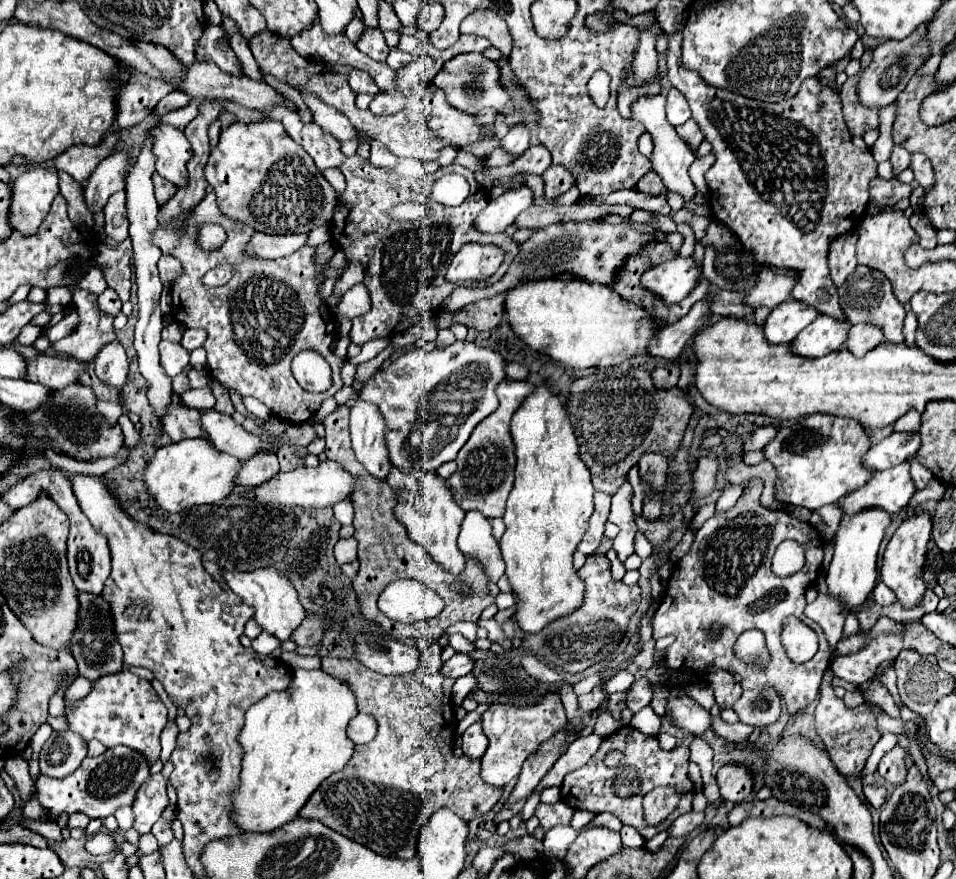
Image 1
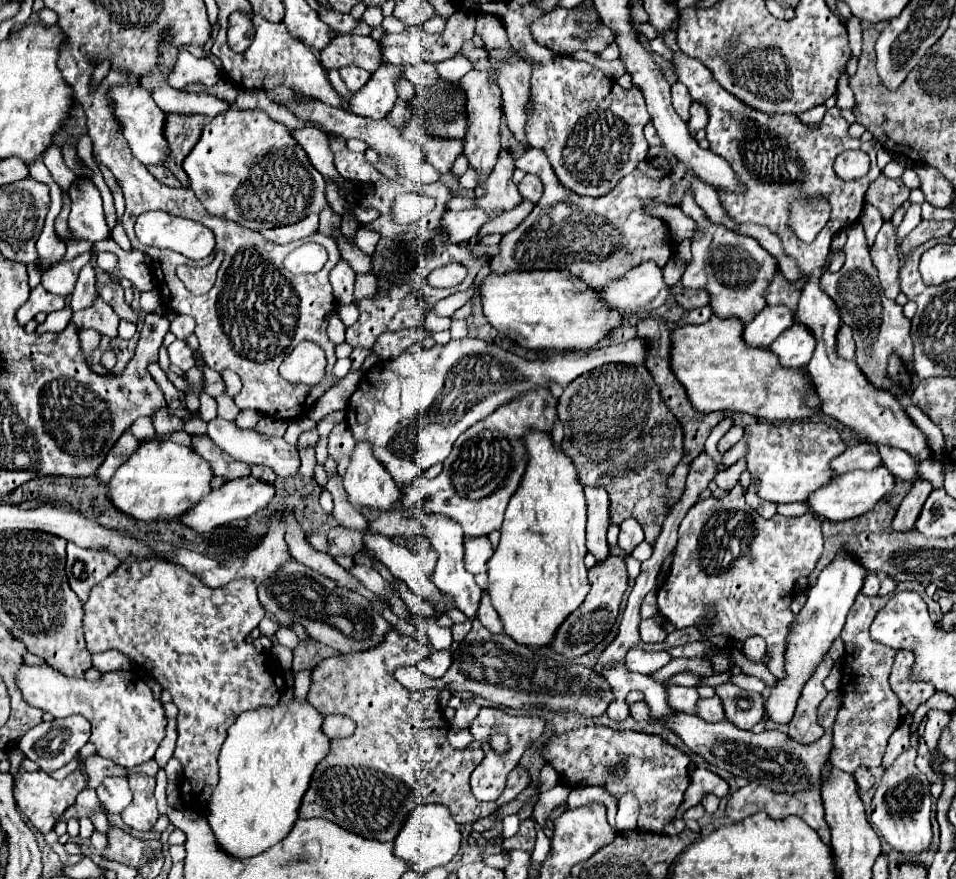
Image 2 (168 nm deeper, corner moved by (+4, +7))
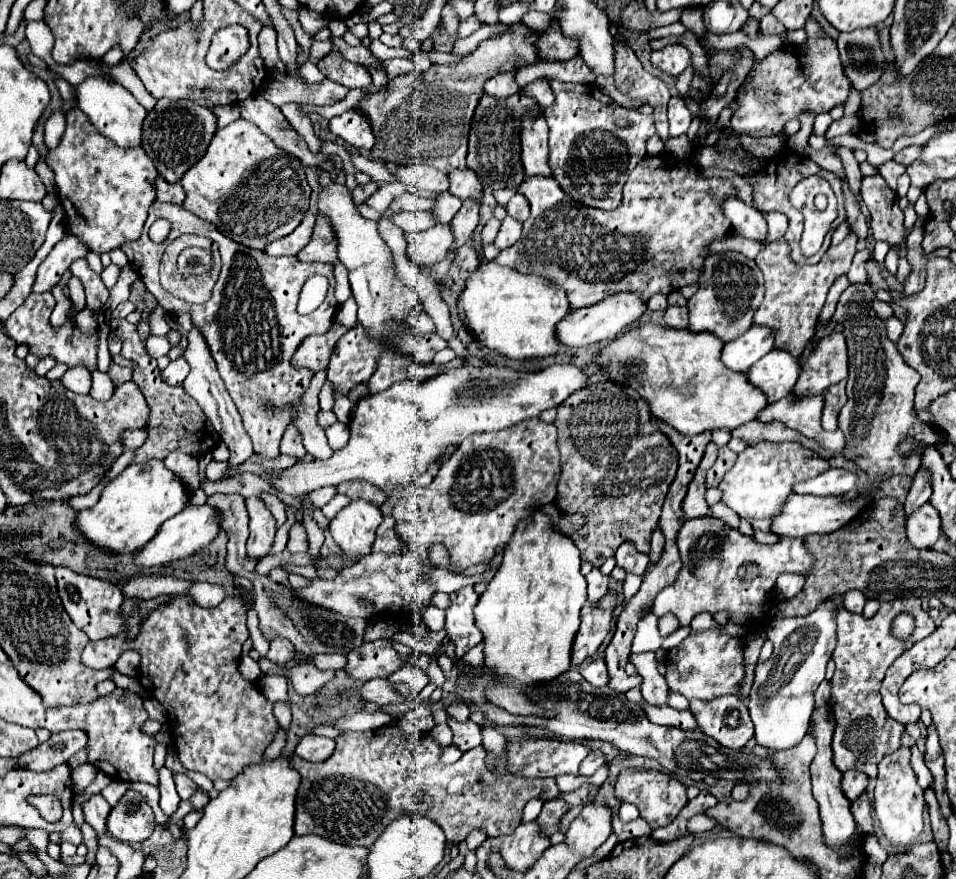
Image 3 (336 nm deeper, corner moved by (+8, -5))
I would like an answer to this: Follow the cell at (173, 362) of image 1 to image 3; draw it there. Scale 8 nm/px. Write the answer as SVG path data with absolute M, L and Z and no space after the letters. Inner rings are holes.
M182 357L182 359L176 359L176 361L172 361L166 369L162 369L160 373L162 373L162 379L164 379L168 385L178 387L178 385L182 385L182 381L184 381L186 375L188 375L188 363L184 361L184 357Z

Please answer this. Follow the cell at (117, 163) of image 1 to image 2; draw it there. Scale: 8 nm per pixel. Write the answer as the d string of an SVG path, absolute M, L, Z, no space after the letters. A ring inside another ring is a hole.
M76 179L70 187L70 197L72 197L72 211L68 227L72 231L72 237L86 239L90 243L108 239L112 233L104 217L98 187L90 179Z

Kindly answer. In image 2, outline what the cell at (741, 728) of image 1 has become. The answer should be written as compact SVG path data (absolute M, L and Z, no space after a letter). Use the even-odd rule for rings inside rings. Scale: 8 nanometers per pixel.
M666 685L668 689L668 701L674 703L674 709L680 709L682 713L690 713L690 715L698 715L696 707L700 701L698 689L686 689L686 687L678 687L678 685Z

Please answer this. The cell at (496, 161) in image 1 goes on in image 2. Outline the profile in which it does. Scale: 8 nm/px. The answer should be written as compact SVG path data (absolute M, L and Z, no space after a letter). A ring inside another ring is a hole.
M468 165L468 171L460 177L460 183L464 189L474 189L478 185L478 171L474 171L474 167Z

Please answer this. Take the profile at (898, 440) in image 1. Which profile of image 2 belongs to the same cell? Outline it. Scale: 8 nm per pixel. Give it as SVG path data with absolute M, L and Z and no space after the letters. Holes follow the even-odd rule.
M856 443L832 461L832 469L836 473L848 473L854 469L870 471L870 469L878 467L880 463L882 463L882 457L874 443Z

